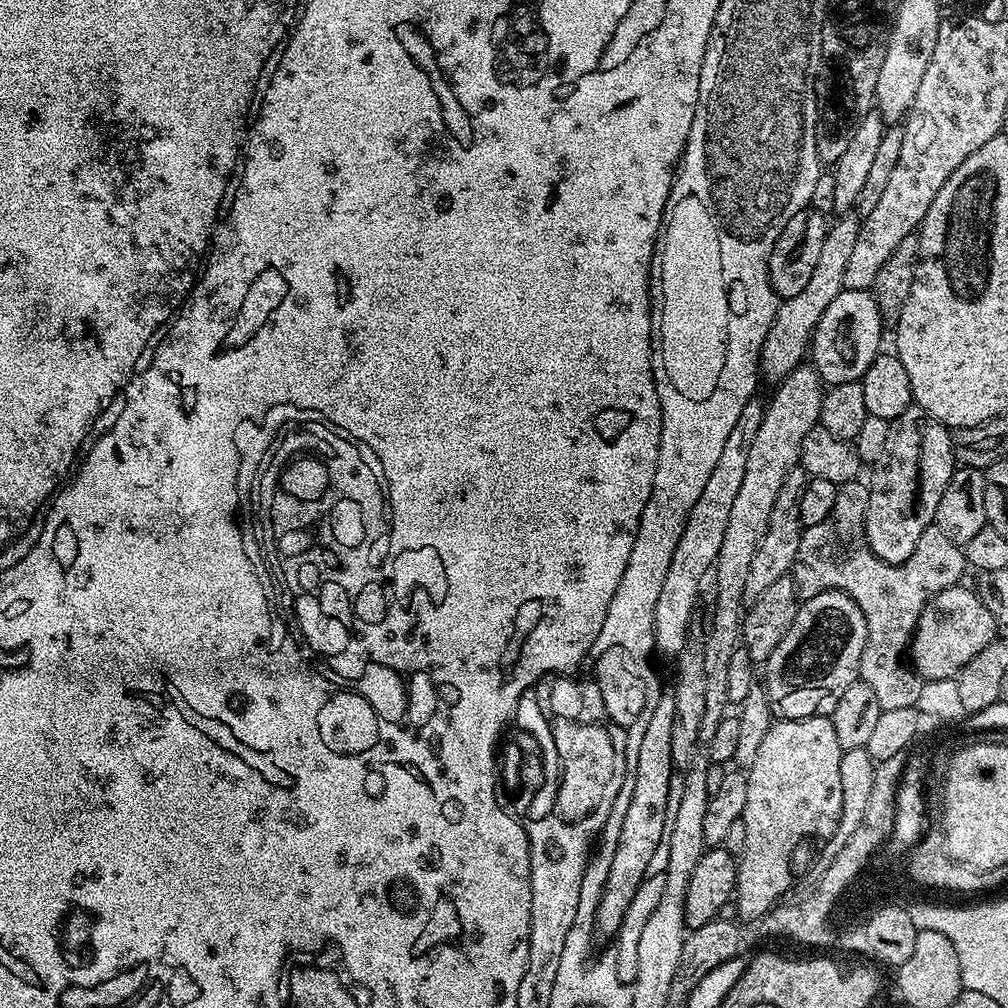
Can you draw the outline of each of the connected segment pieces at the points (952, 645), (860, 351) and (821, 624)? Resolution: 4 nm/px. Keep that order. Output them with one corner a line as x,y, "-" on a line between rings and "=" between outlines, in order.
963,583
942,590
922,610
916,623
916,631
910,641
910,663
917,676
925,680
950,680
960,668
974,658
974,654
986,650
992,640
997,639
998,625
994,614
982,606
979,595
=
845,288
838,294
838,298
834,298
834,302
830,302
830,307
826,309
826,314
822,314
814,330
810,363
825,385
858,382
866,370
870,370
870,362
881,355
880,339
884,331
886,325
871,291
=
823,592
803,601
790,630
786,630
786,638
774,646
774,654
762,665
762,686
773,713
786,720
831,717
846,686
860,675
865,646
866,618
845,592

